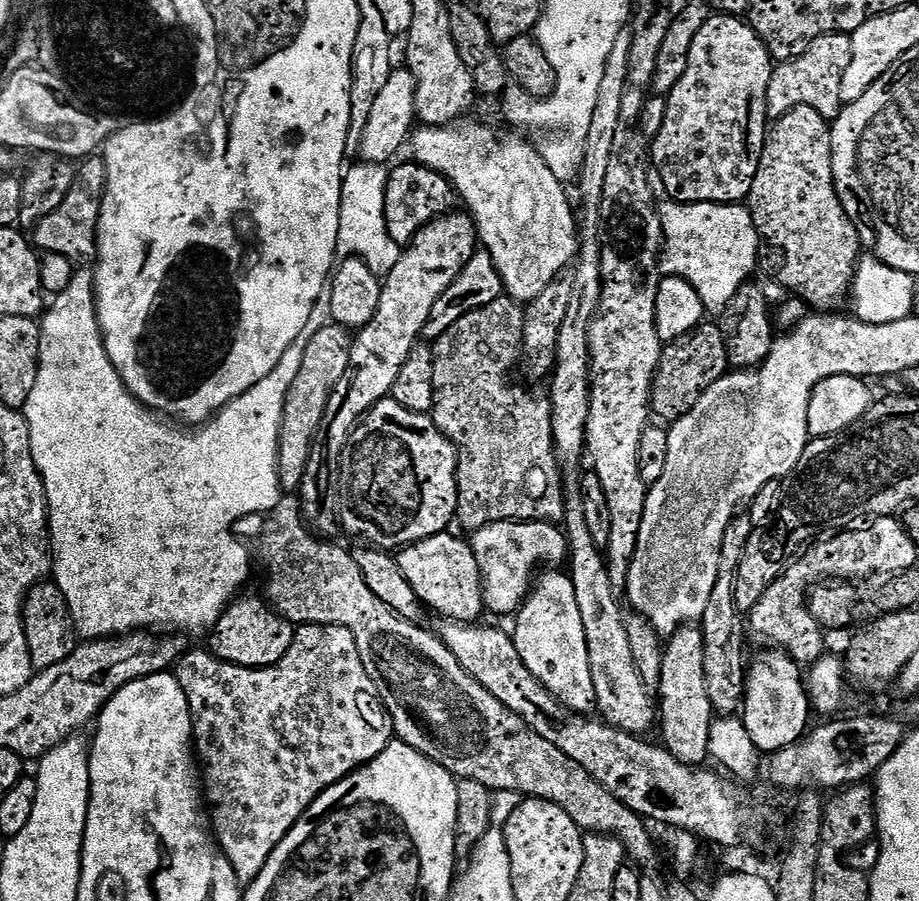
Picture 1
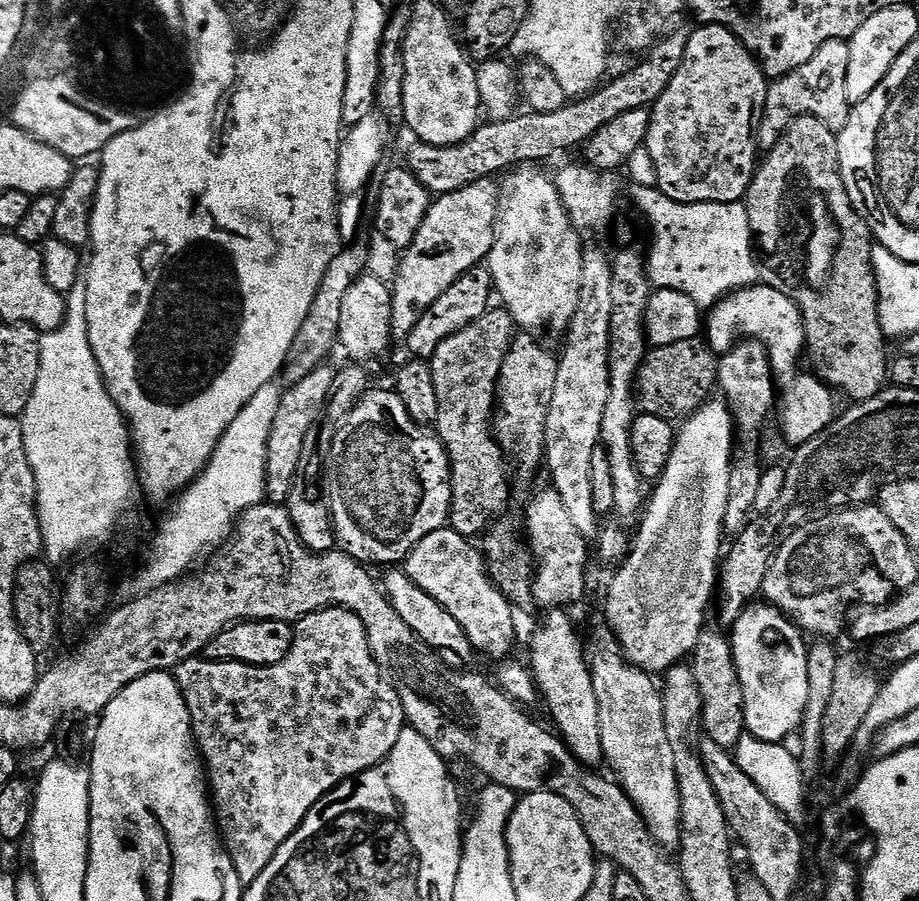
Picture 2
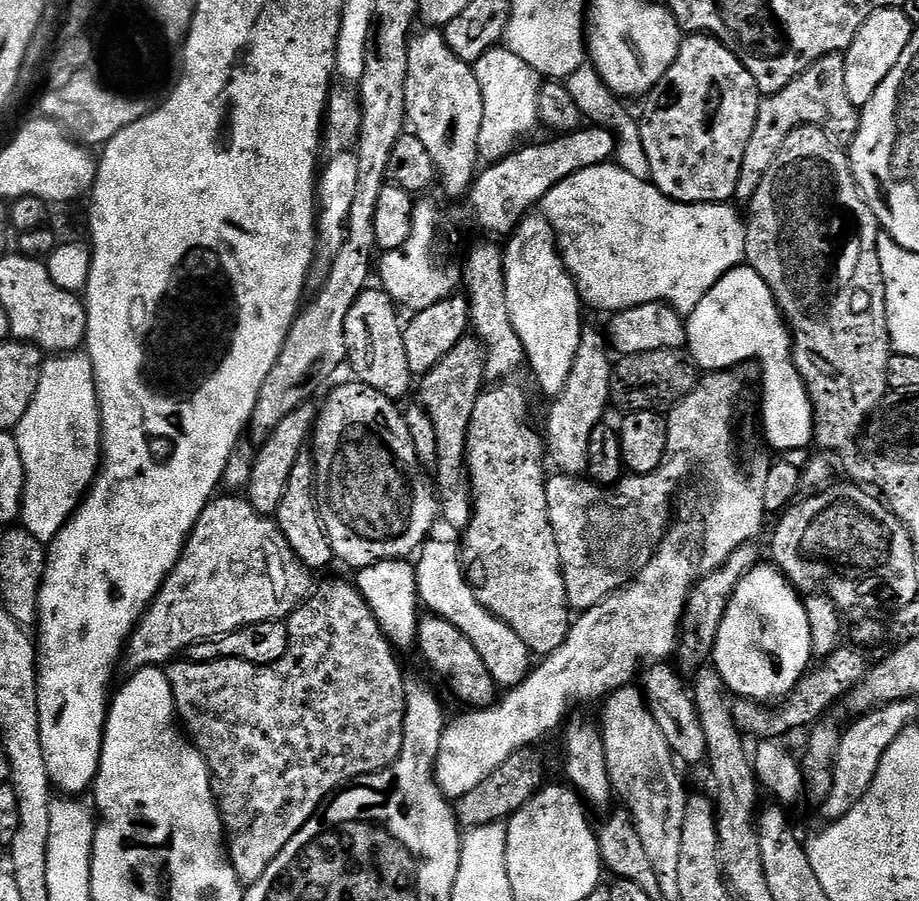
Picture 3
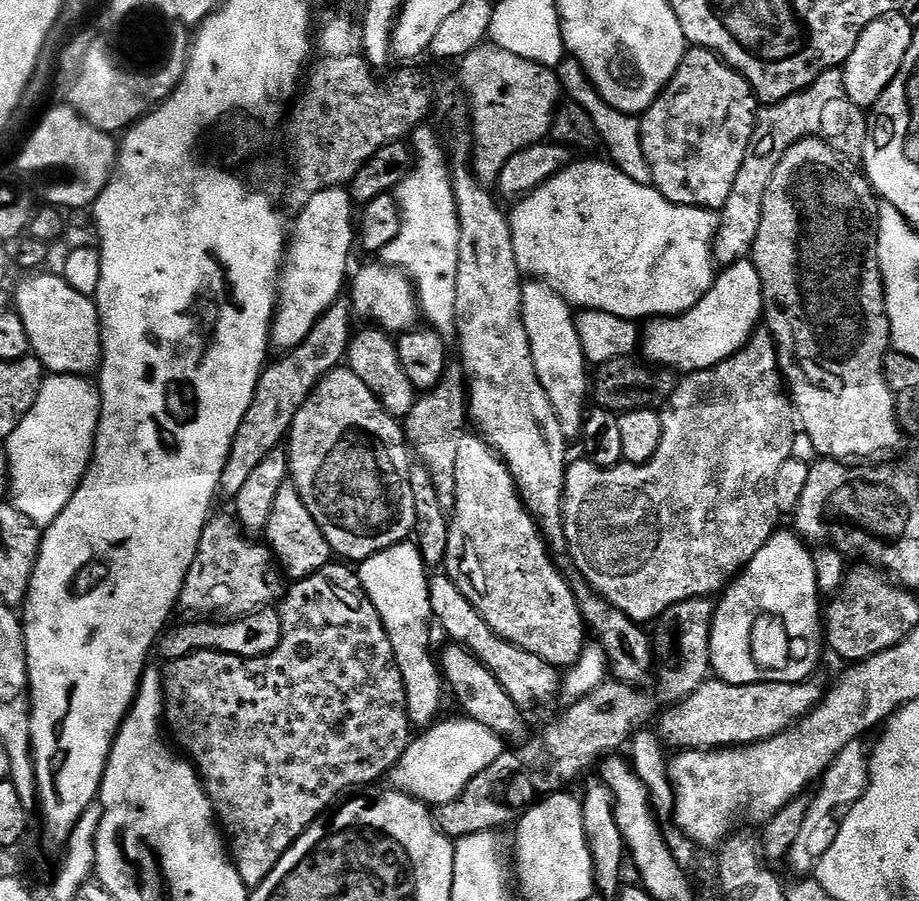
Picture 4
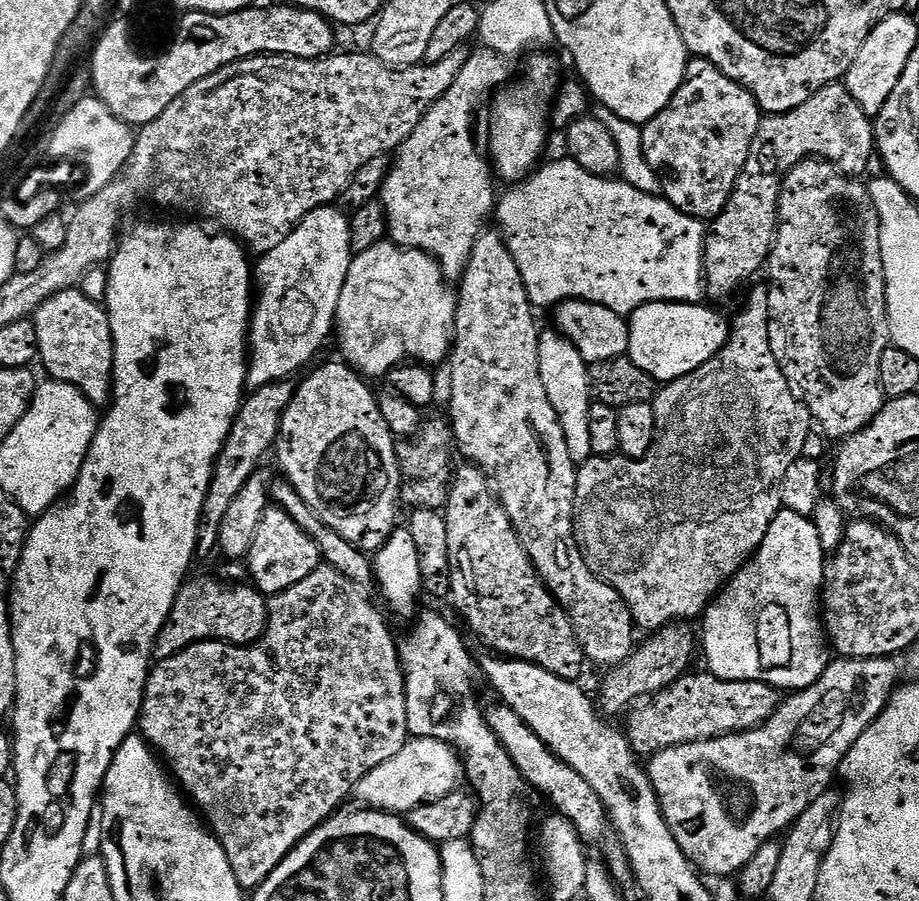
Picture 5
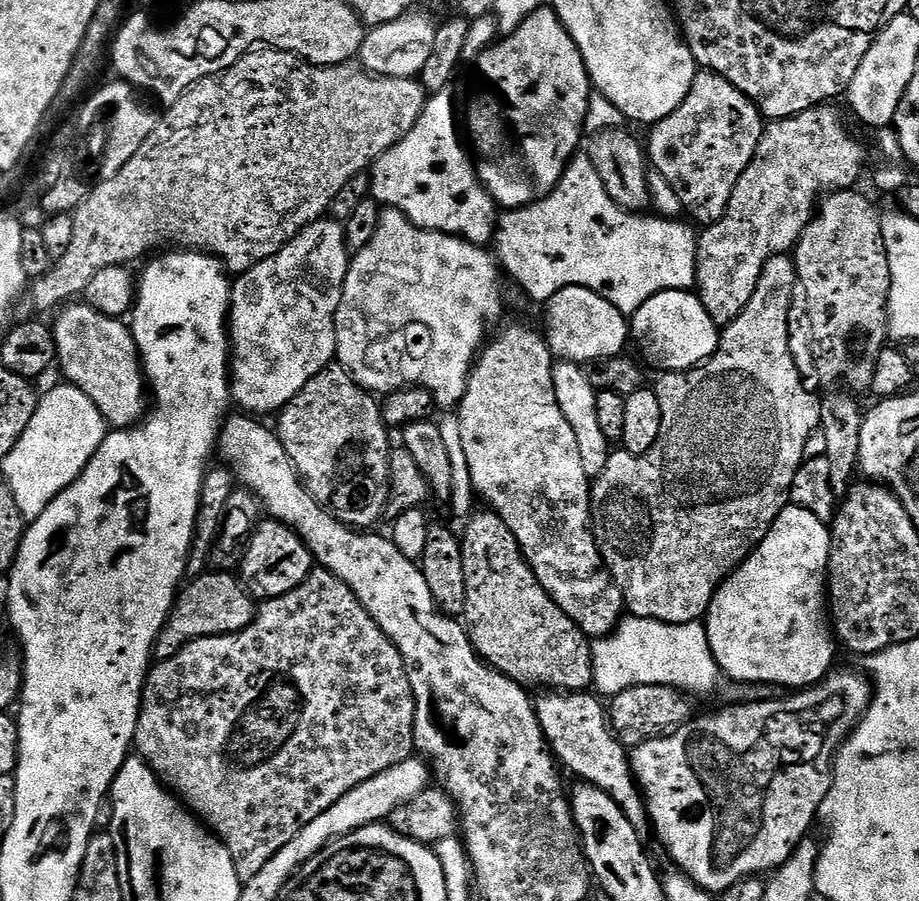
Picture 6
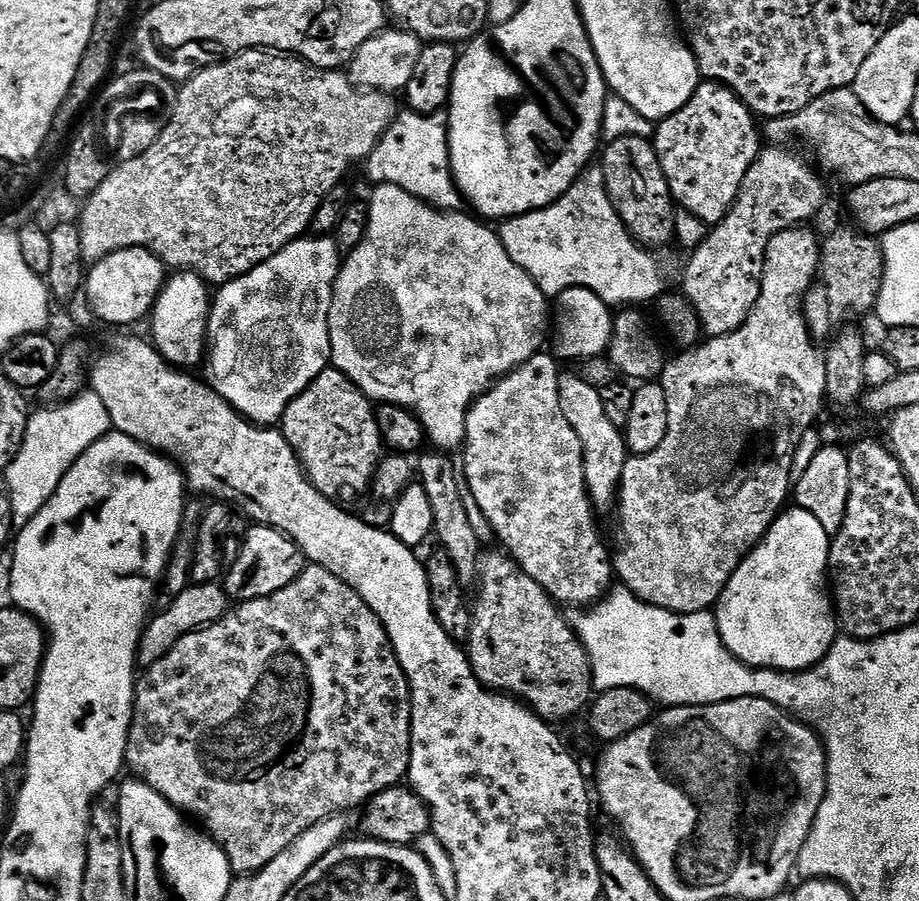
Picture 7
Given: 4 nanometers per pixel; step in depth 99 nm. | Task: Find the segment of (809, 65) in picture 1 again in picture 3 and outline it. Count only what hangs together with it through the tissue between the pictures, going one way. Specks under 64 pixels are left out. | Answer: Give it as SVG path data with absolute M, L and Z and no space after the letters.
M840 54L823 56L821 60L814 62L814 66L810 66L810 70L794 78L790 86L761 99L754 134L750 134L750 142L746 146L746 158L743 159L735 199L751 201L752 195L764 181L764 175L768 173L770 166L774 166L786 138L790 138L794 129L802 128L806 124L828 126L831 120L830 132L836 138L855 136L860 125L860 112L854 106L854 102L850 102L850 94L846 94L846 62Z

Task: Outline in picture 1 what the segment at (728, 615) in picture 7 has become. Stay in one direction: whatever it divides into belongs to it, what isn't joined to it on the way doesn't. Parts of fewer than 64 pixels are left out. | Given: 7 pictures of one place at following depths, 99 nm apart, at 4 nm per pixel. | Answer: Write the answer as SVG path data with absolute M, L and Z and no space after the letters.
M768 650L772 652L760 652L756 657L751 657L750 667L746 672L746 687L744 690L744 703L742 705L742 719L754 746L764 754L777 752L783 748L789 748L801 739L809 731L808 689L802 679L801 665L797 664L787 652L783 650Z

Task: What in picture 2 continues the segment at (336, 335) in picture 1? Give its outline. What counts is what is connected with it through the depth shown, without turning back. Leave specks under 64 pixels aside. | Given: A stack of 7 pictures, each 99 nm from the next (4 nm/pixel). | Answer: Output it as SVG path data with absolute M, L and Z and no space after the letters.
M328 366L315 368L302 382L291 384L283 389L278 402L278 414L274 414L274 426L270 426L270 442L266 442L266 482L264 495L269 504L287 505L294 478L298 474L298 462L302 458L302 441L310 426L318 422L318 414L328 401L330 386L334 386L336 372Z

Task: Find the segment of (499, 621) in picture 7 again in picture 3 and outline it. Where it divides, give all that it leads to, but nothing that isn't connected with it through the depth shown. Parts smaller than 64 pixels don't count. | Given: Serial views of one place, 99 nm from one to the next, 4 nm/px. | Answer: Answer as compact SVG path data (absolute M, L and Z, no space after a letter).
M512 378L493 383L480 393L470 416L470 430L466 438L466 467L468 482L472 486L472 521L463 529L462 559L468 574L468 585L476 591L478 602L486 606L522 642L529 653L543 658L549 656L562 642L566 642L570 627L570 605L564 571L560 565L558 542L554 538L554 526L550 522L546 502L546 440L536 433L532 425L532 412L528 409L528 392Z

